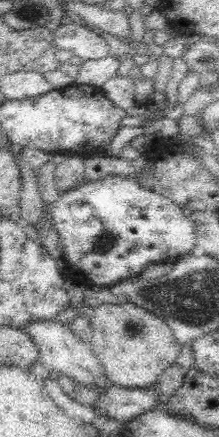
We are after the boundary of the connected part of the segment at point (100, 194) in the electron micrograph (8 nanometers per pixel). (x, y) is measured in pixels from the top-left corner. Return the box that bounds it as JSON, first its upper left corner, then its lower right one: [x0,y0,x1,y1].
[51,175,197,286]

